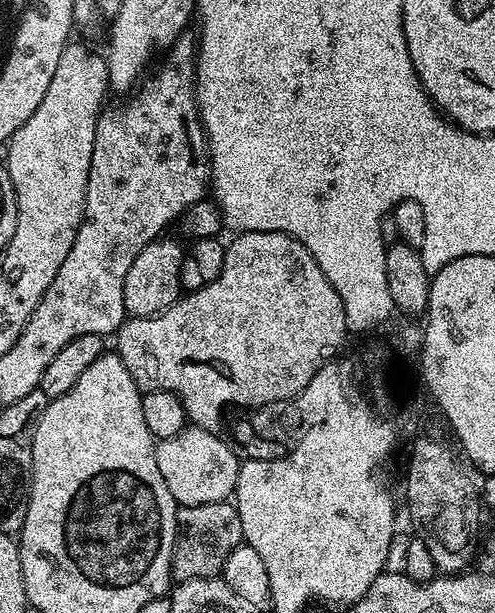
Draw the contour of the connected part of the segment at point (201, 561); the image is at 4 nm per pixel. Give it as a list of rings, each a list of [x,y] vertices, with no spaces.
[[[232,501],[216,502],[215,504],[199,504],[198,506],[177,507],[177,535],[171,556],[173,578],[178,583],[192,578],[215,578],[224,571],[227,560],[235,548],[243,545],[243,524],[239,524],[239,512]]]

